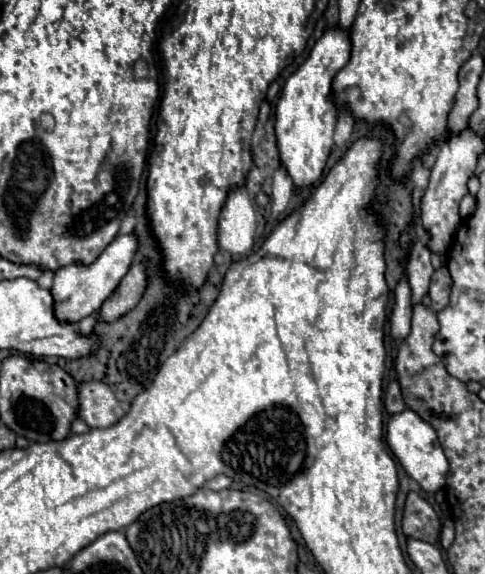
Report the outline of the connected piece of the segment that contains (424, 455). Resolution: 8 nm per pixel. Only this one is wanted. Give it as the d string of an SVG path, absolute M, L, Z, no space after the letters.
M404 409L402 413L392 415L386 425L386 443L388 443L390 451L396 455L396 459L402 463L406 473L414 481L418 481L418 485L424 491L436 493L438 489L444 487L446 475L448 475L448 459L444 455L442 445L438 443L434 427L428 421L422 421L422 417L418 417L418 413L414 413L412 409Z

